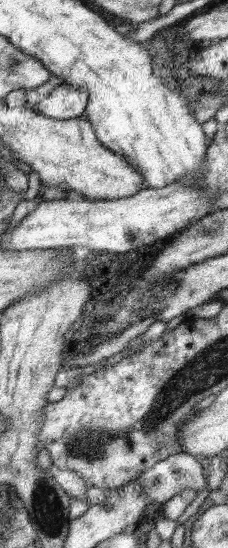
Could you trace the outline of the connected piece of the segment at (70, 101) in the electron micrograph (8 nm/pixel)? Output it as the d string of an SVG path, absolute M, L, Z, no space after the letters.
M61 82L33 110L58 120L78 118L83 116L88 98L89 94L85 90Z

